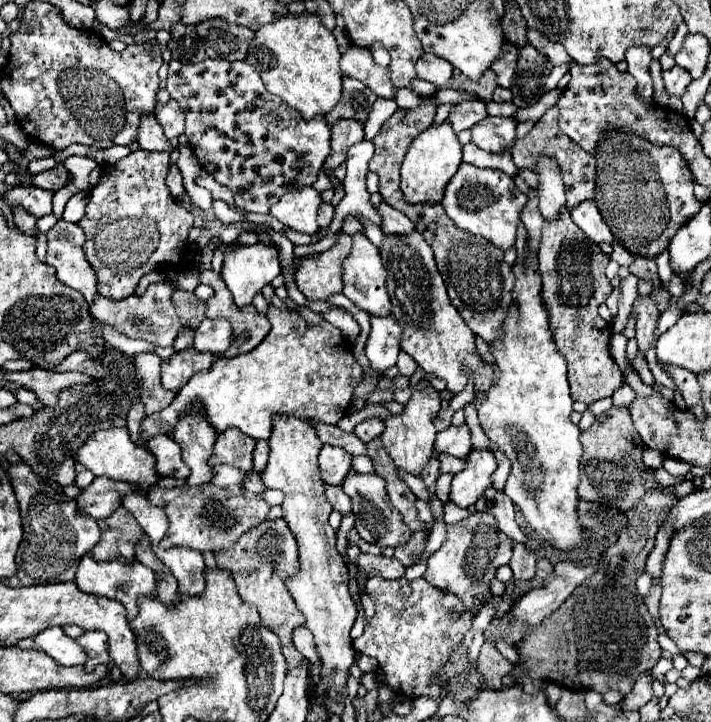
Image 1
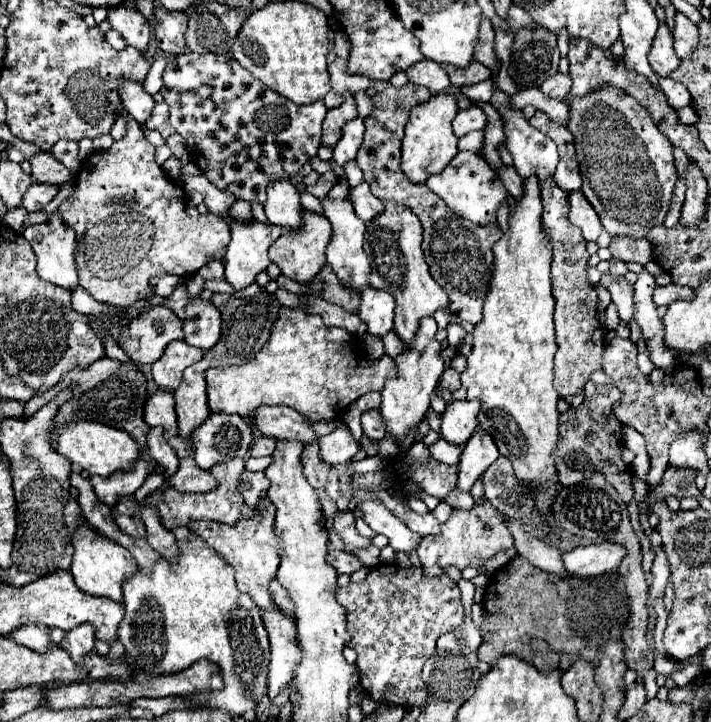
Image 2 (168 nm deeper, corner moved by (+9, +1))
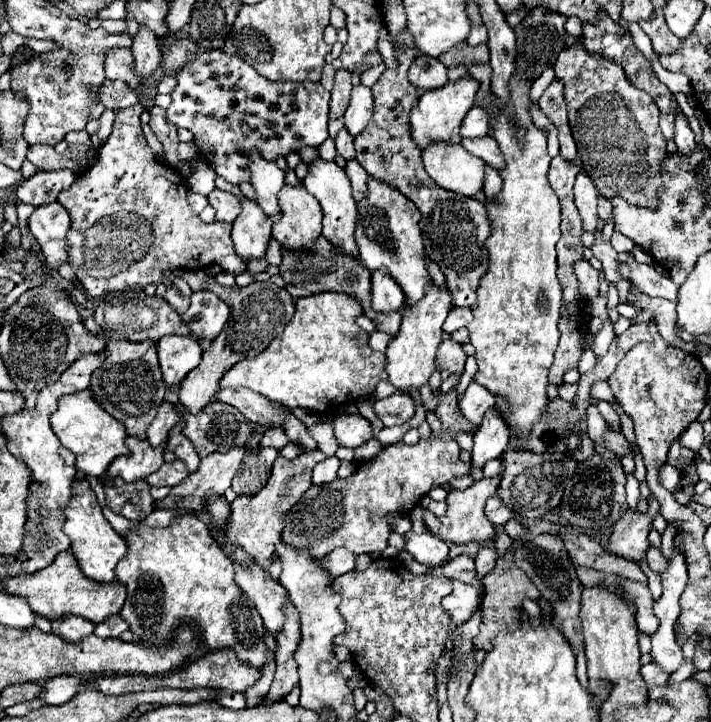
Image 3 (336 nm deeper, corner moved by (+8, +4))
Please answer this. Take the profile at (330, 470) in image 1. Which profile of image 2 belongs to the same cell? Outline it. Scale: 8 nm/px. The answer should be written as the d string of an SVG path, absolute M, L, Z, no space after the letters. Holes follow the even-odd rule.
M345 424L337 426L331 434L319 438L319 446L321 446L321 458L331 466L349 462L361 448Z

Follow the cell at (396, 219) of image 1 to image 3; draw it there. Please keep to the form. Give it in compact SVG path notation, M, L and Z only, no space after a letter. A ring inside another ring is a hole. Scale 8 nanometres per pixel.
M350 161L346 163L346 173L352 181L352 189L354 189L354 199L362 201L366 197L366 181L368 181L368 173L360 167L358 161Z

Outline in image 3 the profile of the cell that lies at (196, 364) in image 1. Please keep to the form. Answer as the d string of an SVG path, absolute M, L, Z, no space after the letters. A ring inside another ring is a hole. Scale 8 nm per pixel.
M180 335L162 337L156 351L162 377L168 387L178 385L190 373L190 369L198 367L202 359L202 347L192 337L180 337Z

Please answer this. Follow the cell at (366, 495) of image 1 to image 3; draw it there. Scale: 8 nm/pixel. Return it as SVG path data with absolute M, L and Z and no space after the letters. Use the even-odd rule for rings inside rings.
M408 531L404 535L404 551L408 551L417 561L426 567L435 567L446 561L449 546L446 542L432 533L415 534Z

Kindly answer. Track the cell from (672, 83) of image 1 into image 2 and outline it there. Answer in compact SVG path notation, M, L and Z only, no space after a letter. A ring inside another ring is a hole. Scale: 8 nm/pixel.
M661 22L657 36L655 36L651 50L649 50L649 64L659 76L669 76L679 66L679 62L681 60L677 58L677 54L673 50L671 28L667 26L667 22Z

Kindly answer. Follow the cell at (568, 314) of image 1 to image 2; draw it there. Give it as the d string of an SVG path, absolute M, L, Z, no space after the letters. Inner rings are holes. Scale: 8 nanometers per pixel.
M547 178L541 186L543 198L543 228L553 244L553 264L551 282L553 296L557 300L555 308L555 334L557 334L557 354L555 354L555 378L553 386L561 398L575 396L583 390L589 376L601 368L601 358L605 350L603 328L597 320L597 292L587 282L587 260L589 252L585 248L585 238L581 230L569 222L569 194L557 186L557 182Z

